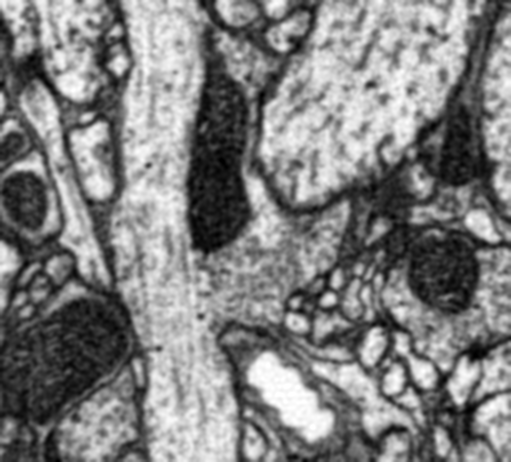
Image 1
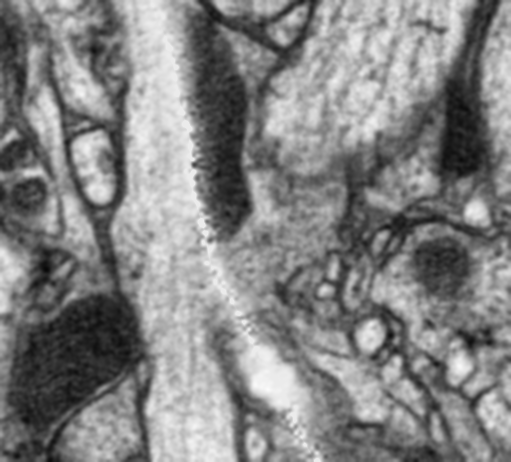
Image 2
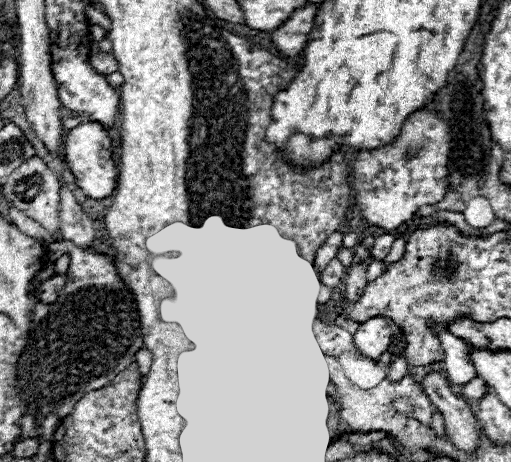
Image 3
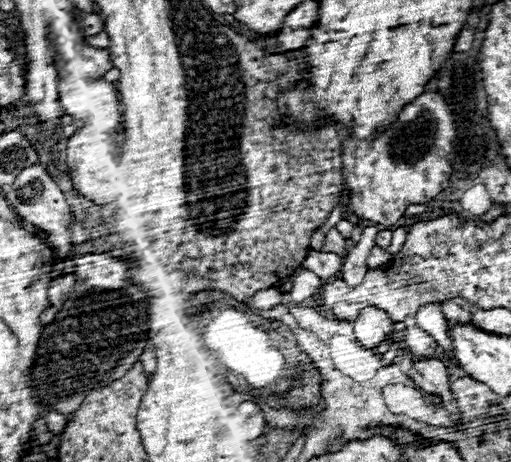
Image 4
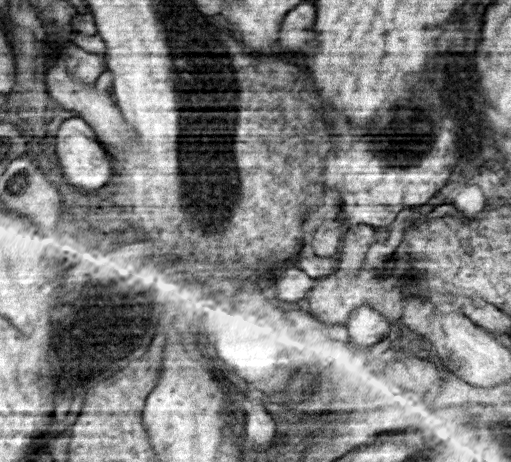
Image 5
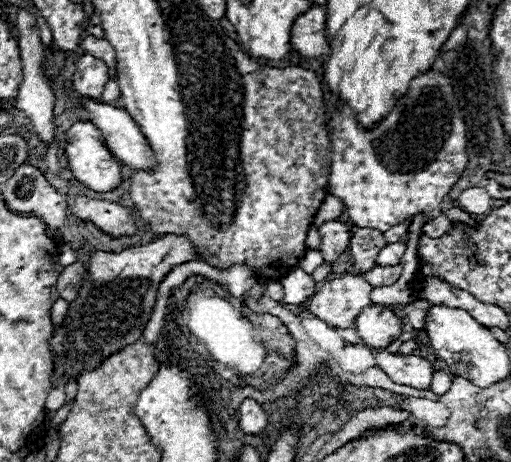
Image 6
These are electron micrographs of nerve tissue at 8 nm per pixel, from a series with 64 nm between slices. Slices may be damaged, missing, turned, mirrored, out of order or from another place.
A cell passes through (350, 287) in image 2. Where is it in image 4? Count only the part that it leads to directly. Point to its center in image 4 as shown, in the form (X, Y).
(355, 269)

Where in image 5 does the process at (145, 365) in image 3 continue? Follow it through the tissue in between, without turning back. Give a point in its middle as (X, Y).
(157, 348)

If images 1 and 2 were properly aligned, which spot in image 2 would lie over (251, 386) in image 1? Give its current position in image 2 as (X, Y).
(255, 392)

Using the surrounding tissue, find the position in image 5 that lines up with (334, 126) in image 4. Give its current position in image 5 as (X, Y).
(328, 128)

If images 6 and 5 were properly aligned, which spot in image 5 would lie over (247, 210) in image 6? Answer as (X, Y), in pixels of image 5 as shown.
(239, 206)

